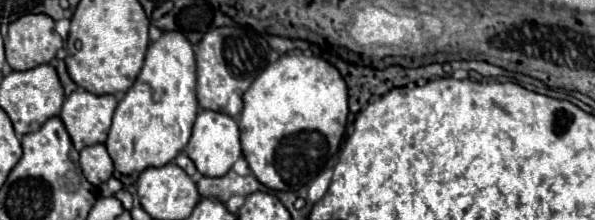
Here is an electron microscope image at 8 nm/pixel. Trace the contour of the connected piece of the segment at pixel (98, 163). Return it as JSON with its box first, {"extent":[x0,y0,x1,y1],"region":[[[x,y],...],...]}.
{"extent":[81,144,113,186],"region":[[[93,144],[81,150],[81,170],[93,186],[99,186],[113,176],[113,160],[109,158],[105,144]]]}

